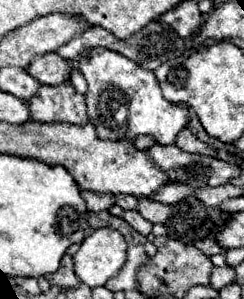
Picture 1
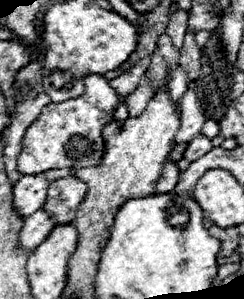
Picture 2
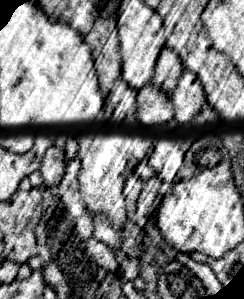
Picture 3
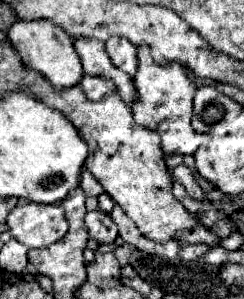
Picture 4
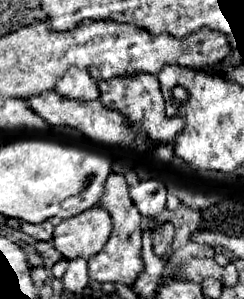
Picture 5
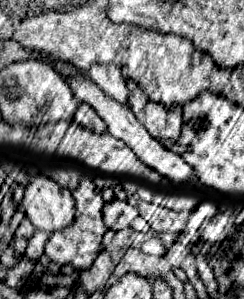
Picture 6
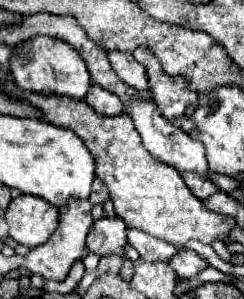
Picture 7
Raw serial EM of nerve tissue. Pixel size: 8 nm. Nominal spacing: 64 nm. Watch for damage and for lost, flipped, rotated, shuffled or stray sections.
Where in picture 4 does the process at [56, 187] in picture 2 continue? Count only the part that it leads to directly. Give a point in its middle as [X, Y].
[96, 90]

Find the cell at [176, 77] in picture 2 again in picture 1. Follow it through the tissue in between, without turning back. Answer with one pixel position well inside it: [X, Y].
[172, 193]

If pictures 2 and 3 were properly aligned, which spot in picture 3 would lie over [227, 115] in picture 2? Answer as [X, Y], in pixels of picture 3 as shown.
[41, 208]

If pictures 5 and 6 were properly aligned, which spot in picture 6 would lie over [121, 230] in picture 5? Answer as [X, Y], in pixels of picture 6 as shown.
[85, 225]

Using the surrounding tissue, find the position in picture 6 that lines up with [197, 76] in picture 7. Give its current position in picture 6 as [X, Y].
[182, 93]

